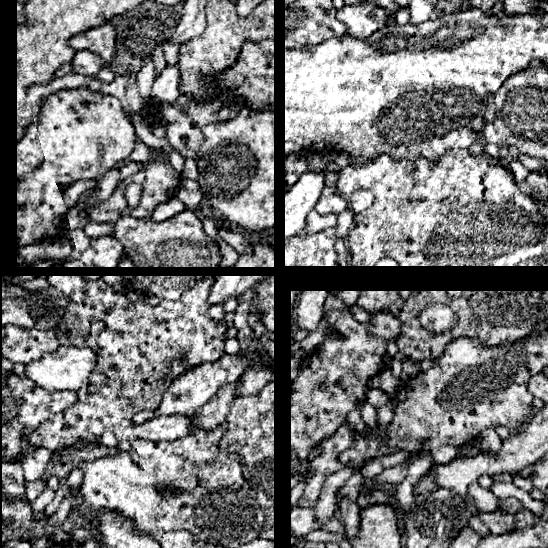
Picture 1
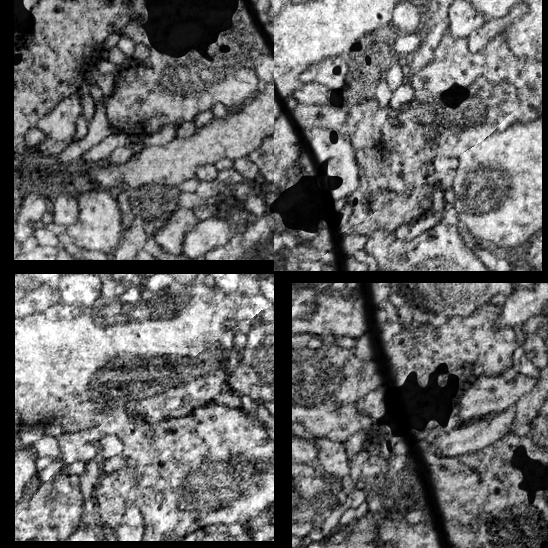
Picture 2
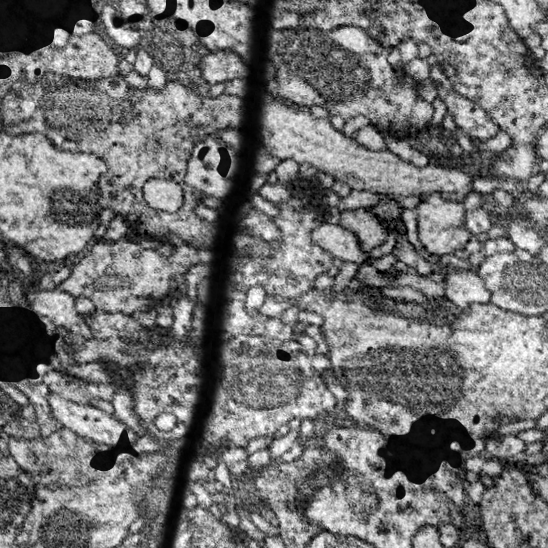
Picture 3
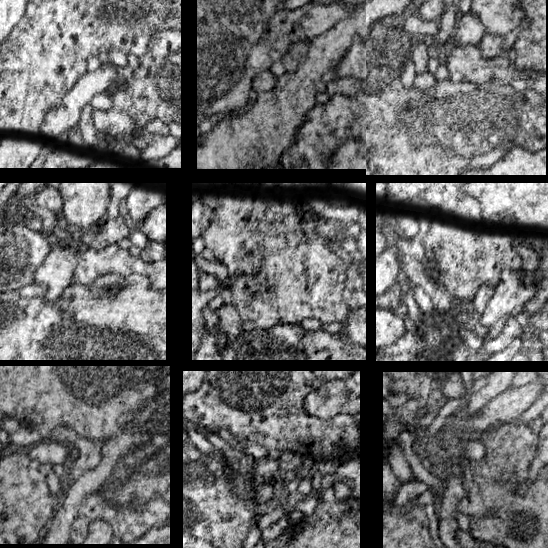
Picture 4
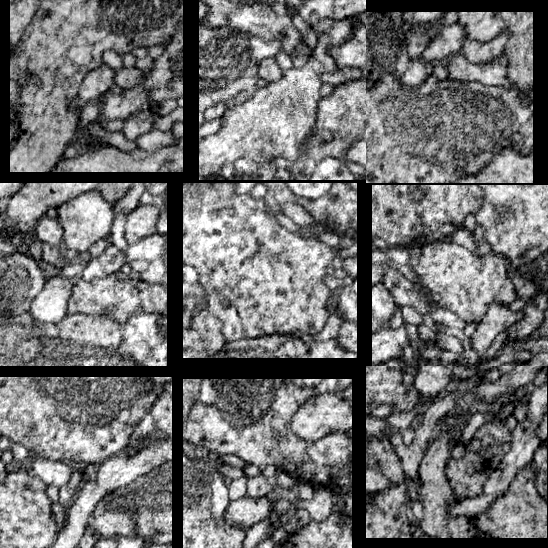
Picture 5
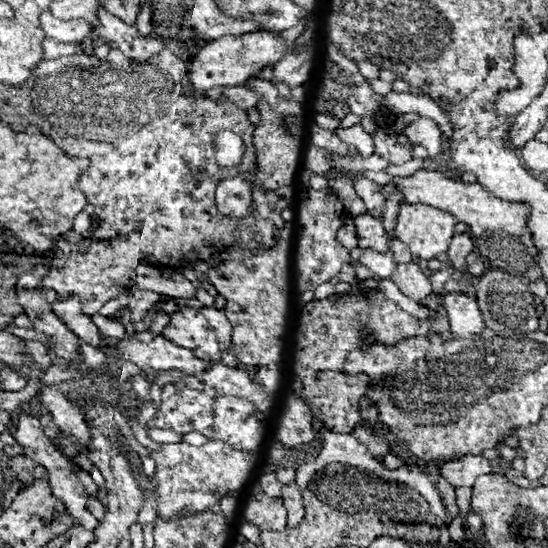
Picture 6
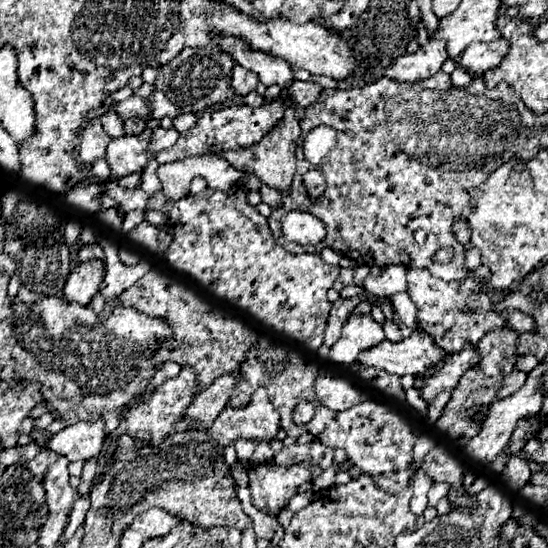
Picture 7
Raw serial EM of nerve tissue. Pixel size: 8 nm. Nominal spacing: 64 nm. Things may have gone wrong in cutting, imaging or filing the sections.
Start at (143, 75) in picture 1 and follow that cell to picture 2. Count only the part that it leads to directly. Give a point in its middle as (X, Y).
(384, 95)

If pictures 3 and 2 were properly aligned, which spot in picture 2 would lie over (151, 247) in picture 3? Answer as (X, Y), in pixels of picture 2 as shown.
(410, 235)

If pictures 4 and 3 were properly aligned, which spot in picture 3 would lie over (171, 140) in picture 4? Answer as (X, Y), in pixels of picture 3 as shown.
(345, 128)

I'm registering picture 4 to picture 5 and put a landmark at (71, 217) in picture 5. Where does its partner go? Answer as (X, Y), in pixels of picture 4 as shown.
(75, 188)

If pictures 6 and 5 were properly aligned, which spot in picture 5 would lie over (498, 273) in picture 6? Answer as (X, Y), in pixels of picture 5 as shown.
(18, 260)

